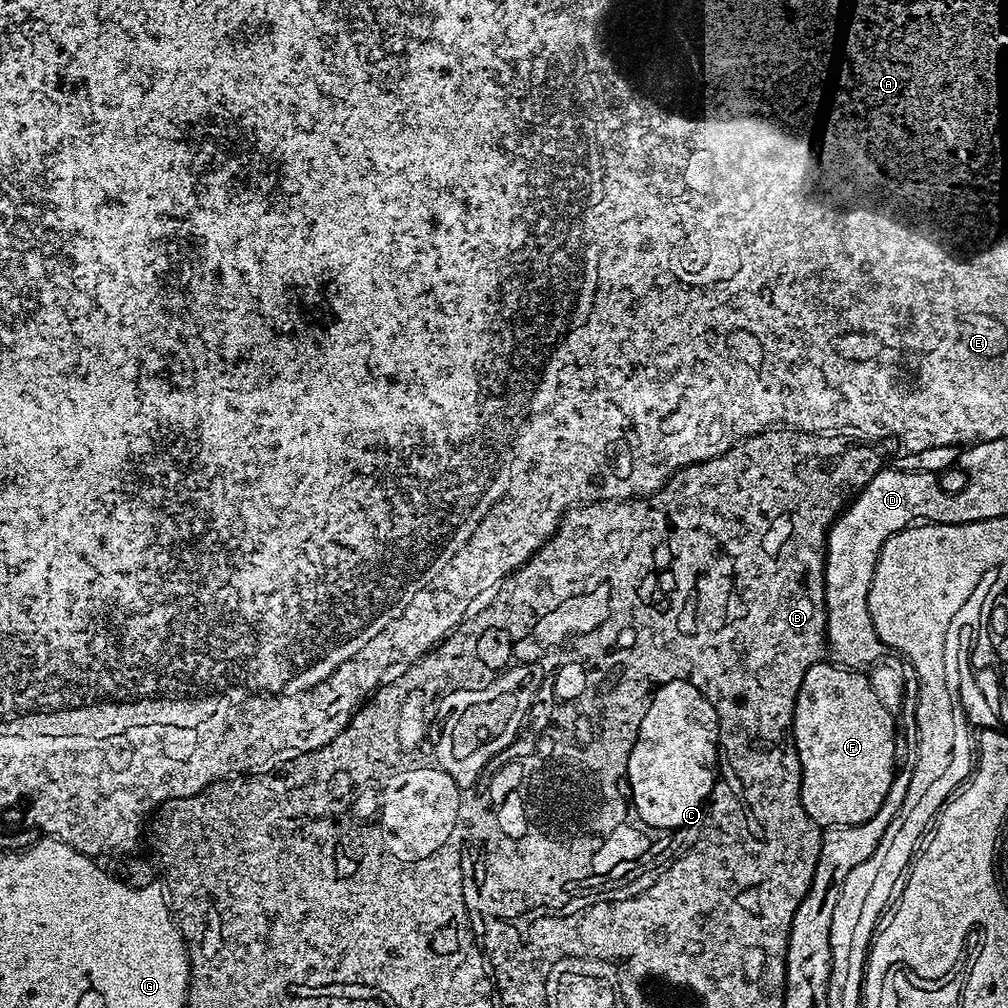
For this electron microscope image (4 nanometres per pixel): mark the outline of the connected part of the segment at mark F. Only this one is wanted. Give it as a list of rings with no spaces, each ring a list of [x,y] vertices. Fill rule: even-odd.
[[[826,660],[814,662],[811,667],[805,669],[802,686],[796,692],[795,714],[791,717],[792,741],[796,745],[796,753],[799,756],[801,781],[800,797],[802,798],[804,812],[810,814],[810,818],[820,827],[840,827],[842,825],[858,825],[872,818],[881,809],[882,802],[889,793],[889,788],[896,779],[894,762],[896,760],[896,740],[898,744],[898,726],[895,715],[891,714],[879,701],[873,692],[867,675],[858,670],[843,668]]]

